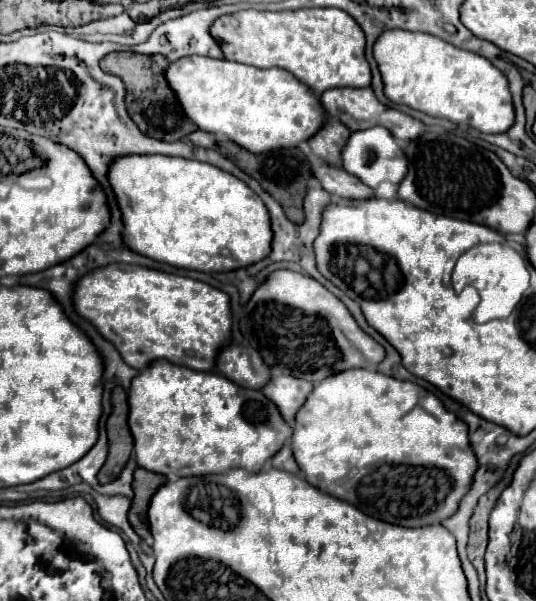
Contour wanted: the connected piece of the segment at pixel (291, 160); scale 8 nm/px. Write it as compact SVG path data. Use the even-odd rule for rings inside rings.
M220 140L218 144L220 152L232 160L238 168L242 168L244 172L248 172L248 176L256 176L256 180L260 180L260 186L272 194L274 200L280 202L280 206L284 208L286 216L296 222L302 224L304 222L304 208L302 208L302 200L306 196L306 184L312 178L312 166L308 162L308 158L298 150L298 148L288 148L288 150L274 150L274 152L266 152L266 154L252 154L246 148L230 142L230 140Z

